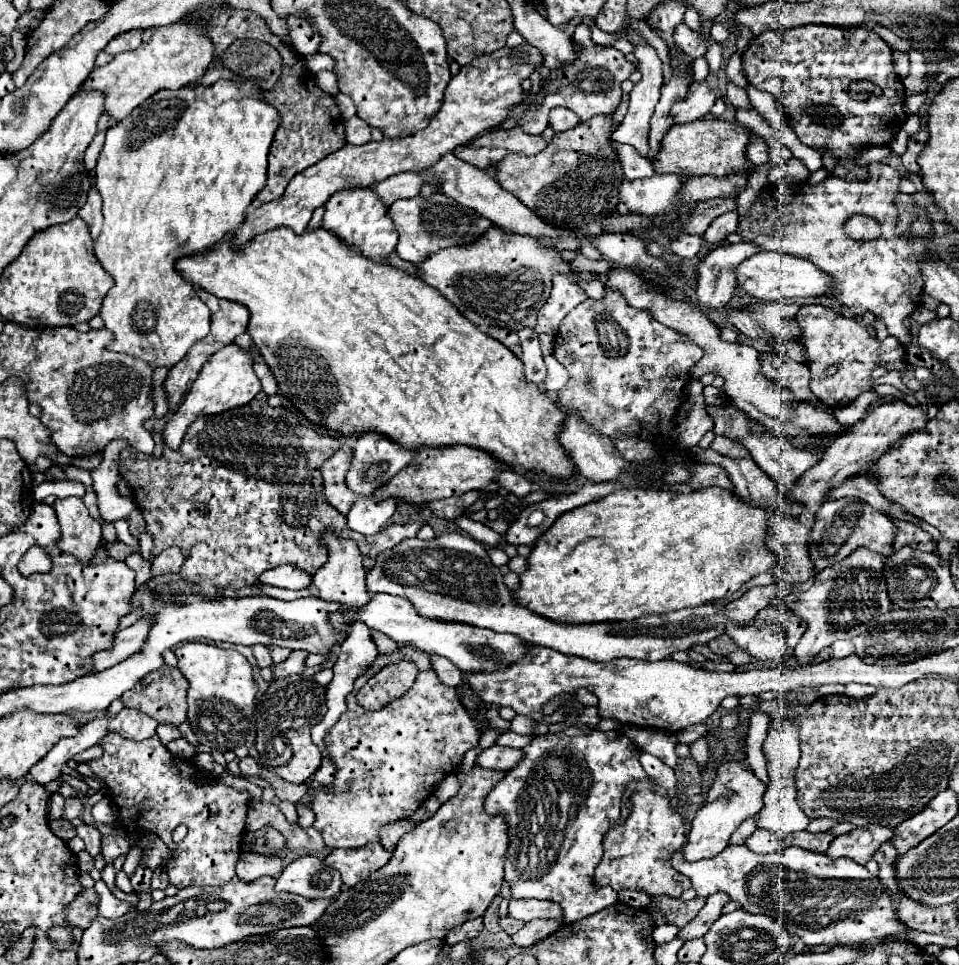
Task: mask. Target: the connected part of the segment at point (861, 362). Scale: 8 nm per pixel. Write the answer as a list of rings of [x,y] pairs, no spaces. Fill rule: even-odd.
[[[803,305],[799,307],[795,319],[801,325],[799,341],[805,345],[809,357],[811,391],[831,407],[849,405],[863,391],[869,391],[869,377],[877,365],[901,369],[905,363],[905,347],[899,343],[899,339],[887,337],[885,341],[877,341],[855,317],[845,317],[823,305]],[[829,365],[837,367],[835,375],[823,373]]]

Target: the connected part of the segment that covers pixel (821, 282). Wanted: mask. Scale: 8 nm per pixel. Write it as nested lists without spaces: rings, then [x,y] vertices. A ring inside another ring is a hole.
[[[763,251],[737,267],[737,283],[753,297],[763,301],[781,301],[781,299],[797,299],[797,297],[823,297],[833,293],[833,277],[825,275],[817,269],[809,259],[801,259],[795,255],[781,255],[777,251]]]

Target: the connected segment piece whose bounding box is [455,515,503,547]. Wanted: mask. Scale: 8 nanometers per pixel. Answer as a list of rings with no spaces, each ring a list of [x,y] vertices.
[[[459,517],[459,519],[455,519],[455,523],[465,531],[465,533],[469,533],[473,539],[477,539],[479,543],[483,543],[483,545],[487,545],[487,547],[499,547],[501,545],[501,541],[503,541],[503,535],[499,535],[497,531],[493,531],[489,525],[485,525],[485,523],[477,523],[477,521],[471,521],[471,519],[467,519],[467,517]]]

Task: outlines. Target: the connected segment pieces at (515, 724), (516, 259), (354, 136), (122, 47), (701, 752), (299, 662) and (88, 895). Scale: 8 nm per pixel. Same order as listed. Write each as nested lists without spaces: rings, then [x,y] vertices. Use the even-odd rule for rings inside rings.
[[[515,715],[515,717],[511,719],[511,729],[513,729],[515,733],[529,735],[529,733],[533,733],[533,719],[523,717],[523,715]]]
[[[489,229],[481,241],[465,245],[465,247],[449,247],[441,249],[433,255],[429,255],[421,265],[421,279],[435,287],[447,301],[451,301],[471,323],[477,327],[505,327],[519,331],[523,327],[535,327],[537,313],[549,299],[551,291],[551,275],[553,271],[565,271],[571,273],[569,263],[561,259],[561,253],[557,249],[545,249],[537,239],[529,235],[513,235],[503,229]]]
[[[351,117],[345,121],[345,135],[347,135],[347,143],[363,145],[371,141],[371,127],[363,119]]]
[[[129,31],[125,35],[117,35],[117,39],[109,41],[109,45],[105,47],[105,53],[117,55],[123,51],[133,51],[141,43],[141,35],[143,35],[143,31]]]
[[[703,735],[701,739],[697,739],[691,745],[691,757],[699,763],[699,769],[705,767],[707,759],[709,759],[709,739],[707,739],[707,735]]]
[[[293,651],[283,663],[277,663],[273,665],[273,675],[279,679],[279,677],[289,677],[289,675],[295,675],[295,673],[301,673],[305,669],[305,651]]]
[[[83,889],[77,899],[73,899],[73,903],[69,903],[65,907],[65,917],[69,919],[69,925],[75,927],[89,927],[89,923],[97,917],[97,895],[95,889]]]

